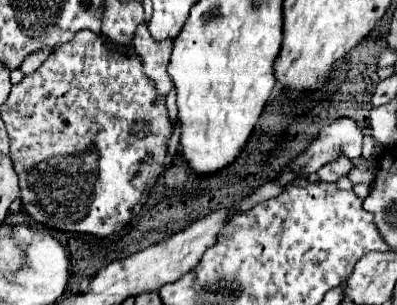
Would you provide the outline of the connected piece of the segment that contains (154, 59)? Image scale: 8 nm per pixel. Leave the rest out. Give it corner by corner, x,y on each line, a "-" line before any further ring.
142,23
136,31
132,45
144,65
144,75
156,85
156,93
160,93
160,97
168,95
168,91
172,89
172,79
168,77
166,67
170,61
172,41
170,39
168,41
154,41
148,33
146,23

